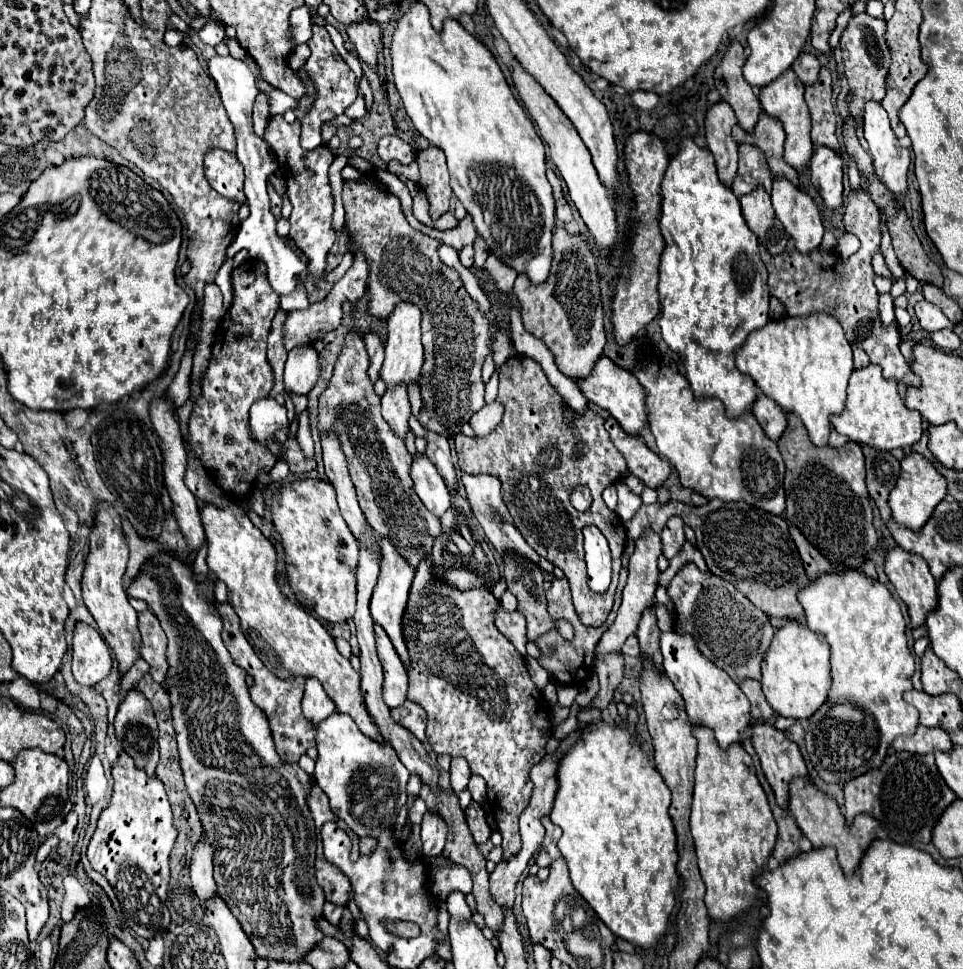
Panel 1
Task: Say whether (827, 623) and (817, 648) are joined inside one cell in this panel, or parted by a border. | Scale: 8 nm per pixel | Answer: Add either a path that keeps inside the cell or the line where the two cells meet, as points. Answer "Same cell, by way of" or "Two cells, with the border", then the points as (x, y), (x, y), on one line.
Two cells, with the border (802, 621), (811, 630), (825, 635), (831, 649), (830, 692), (827, 694), (825, 702)

